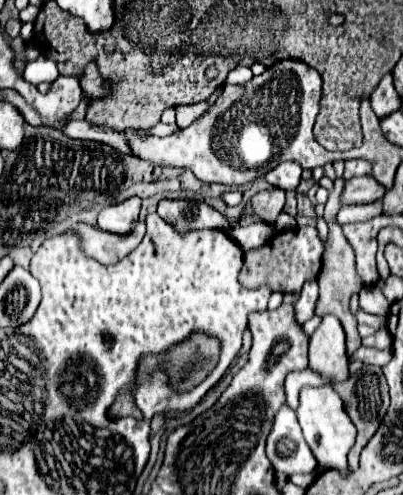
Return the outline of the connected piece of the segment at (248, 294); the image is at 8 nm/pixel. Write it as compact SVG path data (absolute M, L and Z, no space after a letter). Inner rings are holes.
M148 214L146 226L148 232L142 244L114 266L104 266L84 256L76 244L74 232L64 232L44 240L32 256L30 272L42 284L42 306L38 306L32 320L22 324L18 332L32 336L34 344L42 348L48 382L45 384L47 398L41 417L43 420L48 418L47 424L54 425L70 417L78 426L88 423L95 429L107 428L111 421L108 409L118 392L132 384L138 358L146 352L164 352L172 344L188 338L190 332L202 330L222 340L222 356L214 372L200 386L188 394L174 394L166 384L168 374L156 372L152 374L152 380L146 380L134 388L136 406L142 410L146 420L154 414L164 414L168 404L170 412L186 412L194 408L224 376L242 348L242 334L248 326L248 314L266 310L268 296L272 294L270 288L248 290L240 286L238 272L242 268L244 252L226 232L178 232L158 214ZM74 358L88 362L98 382L96 397L79 411L65 395L57 392L58 382L66 382L68 366Z

